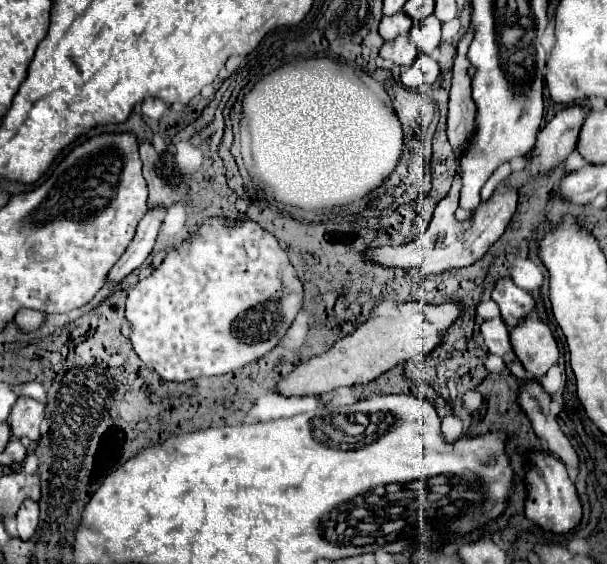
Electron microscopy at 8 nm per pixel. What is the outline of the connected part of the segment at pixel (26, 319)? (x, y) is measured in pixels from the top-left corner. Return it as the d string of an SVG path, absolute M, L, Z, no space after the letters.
M22 310L22 312L18 312L18 316L16 316L14 322L16 322L24 332L32 332L32 330L36 330L36 328L42 324L42 320L44 320L44 316L42 316L40 312Z

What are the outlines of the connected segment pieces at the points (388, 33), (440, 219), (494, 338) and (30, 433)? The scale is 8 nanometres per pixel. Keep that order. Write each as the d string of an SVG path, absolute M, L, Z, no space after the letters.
M398 12L394 16L384 16L380 22L380 36L384 40L392 40L394 36L400 34L408 34L412 28L412 20L410 16L406 16L404 12Z
M458 168L448 196L444 200L440 200L440 204L434 210L434 218L432 218L428 230L418 240L414 240L410 244L402 244L402 246L382 246L376 250L366 250L366 258L370 258L372 262L378 262L378 264L384 264L384 266L400 266L400 268L416 268L424 262L426 268L430 266L430 272L444 272L450 268L470 266L476 260L480 260L486 254L486 250L506 230L512 214L516 212L518 194L508 184L498 184L494 194L490 196L490 200L480 202L480 206L474 210L474 216L470 220L460 222L454 216L456 208L458 208L458 200L460 200L460 188L462 188L460 174L462 172Z
M490 318L484 320L480 326L480 332L484 334L484 344L488 348L490 354L500 356L508 370L518 378L524 380L526 378L526 370L522 368L520 360L516 358L516 354L512 352L512 344L510 344L510 334L508 334L508 326L504 324L502 318Z
M20 396L8 416L8 424L12 428L12 434L16 438L22 436L28 440L40 438L42 420L44 420L44 404L40 400L30 398L30 396Z

